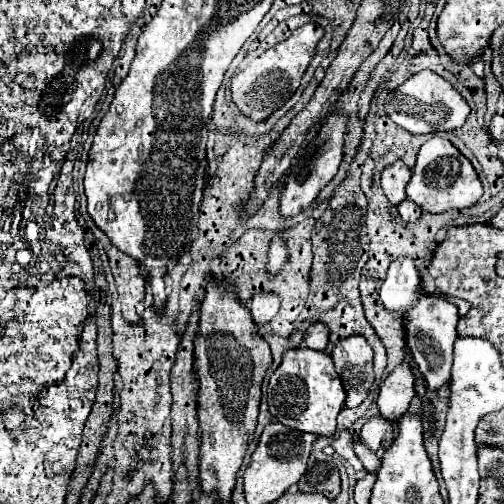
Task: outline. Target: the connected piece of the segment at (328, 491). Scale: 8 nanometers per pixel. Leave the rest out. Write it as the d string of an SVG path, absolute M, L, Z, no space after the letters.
M326 462L312 464L298 482L300 492L306 494L324 494L328 500L334 500L340 494L340 476L338 468Z

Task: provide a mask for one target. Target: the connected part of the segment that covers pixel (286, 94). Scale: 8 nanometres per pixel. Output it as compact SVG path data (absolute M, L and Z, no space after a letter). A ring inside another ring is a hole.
M304 24L288 40L278 42L276 46L268 48L262 56L254 58L232 80L232 102L238 106L238 110L242 114L250 116L254 122L266 120L274 110L278 110L300 86L300 78L302 78L322 34L324 34L324 30L318 24ZM270 104L272 104L272 110L270 110Z

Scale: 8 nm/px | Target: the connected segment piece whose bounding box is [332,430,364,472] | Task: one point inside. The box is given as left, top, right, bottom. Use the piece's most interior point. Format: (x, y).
(343, 444)

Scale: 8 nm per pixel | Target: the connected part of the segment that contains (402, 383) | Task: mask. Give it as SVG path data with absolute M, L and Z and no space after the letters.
M402 362L380 386L378 410L380 416L392 424L396 424L402 414L410 408L414 392L414 374L408 362Z

